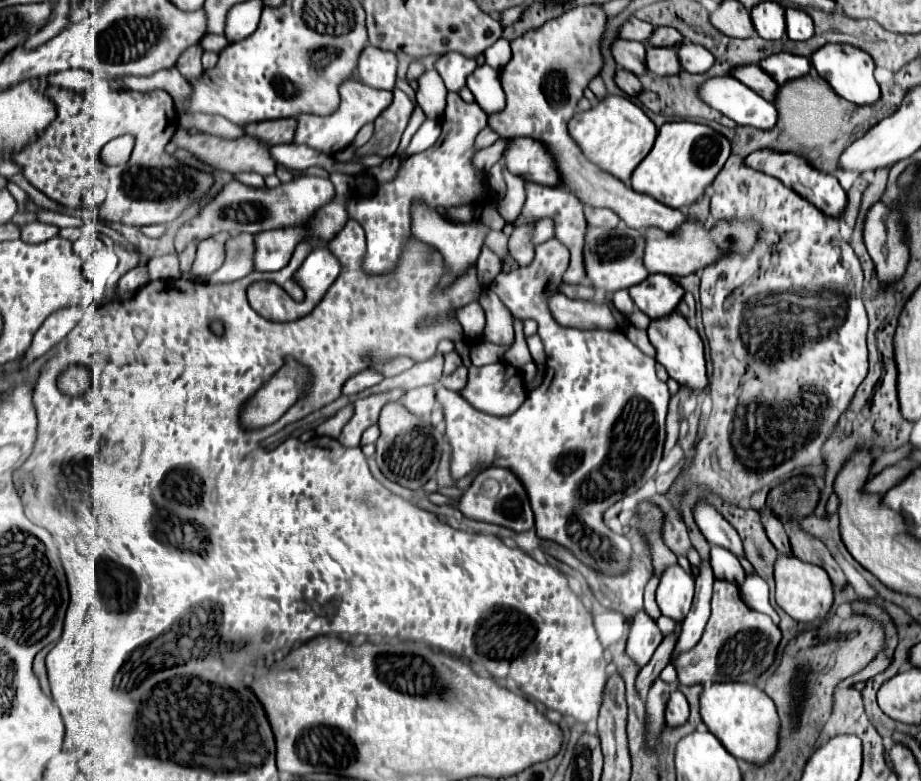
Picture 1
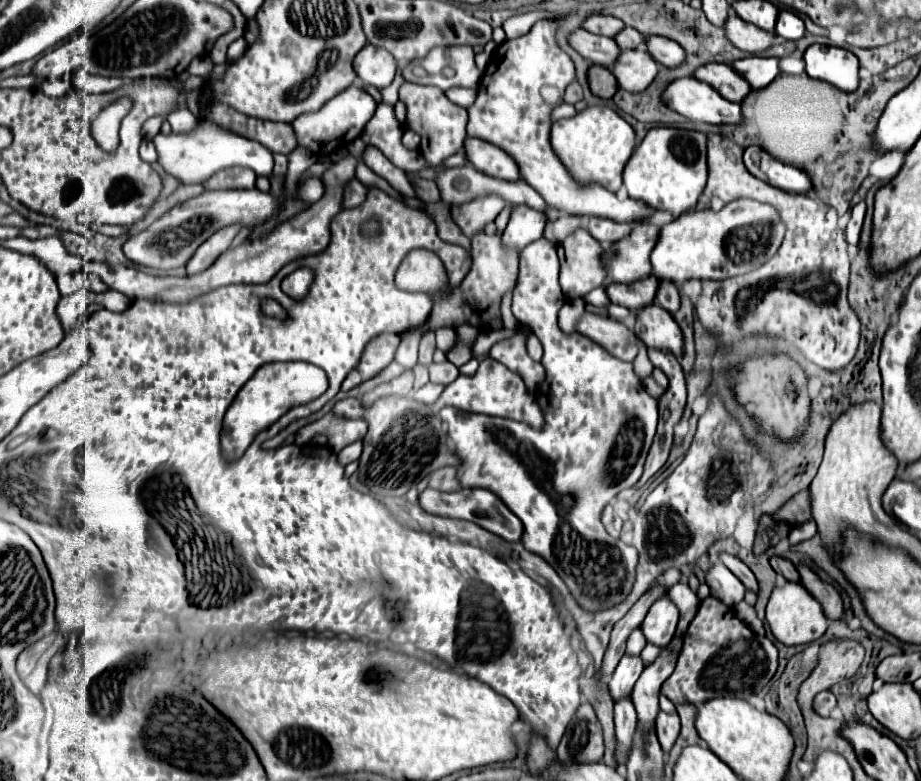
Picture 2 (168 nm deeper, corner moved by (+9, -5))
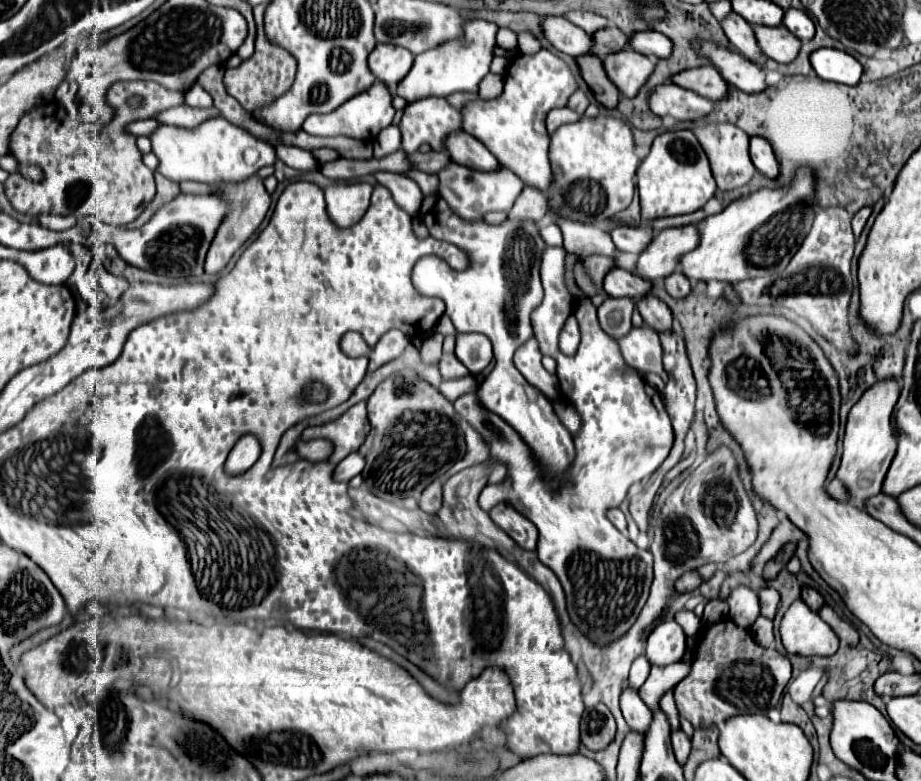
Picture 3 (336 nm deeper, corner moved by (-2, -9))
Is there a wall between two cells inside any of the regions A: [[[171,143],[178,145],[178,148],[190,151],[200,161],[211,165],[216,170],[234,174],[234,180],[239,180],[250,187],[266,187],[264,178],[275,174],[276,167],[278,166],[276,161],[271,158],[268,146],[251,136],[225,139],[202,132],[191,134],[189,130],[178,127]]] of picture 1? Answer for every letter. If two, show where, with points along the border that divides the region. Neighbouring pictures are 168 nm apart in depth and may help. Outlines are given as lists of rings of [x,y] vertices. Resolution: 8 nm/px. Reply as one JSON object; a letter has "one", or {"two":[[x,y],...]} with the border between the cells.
{"A":{"two":[[234,174],[243,171],[257,172],[264,177]]}}

